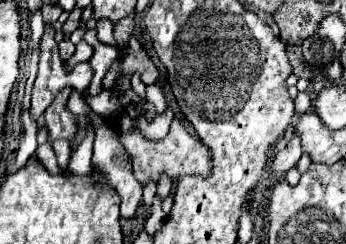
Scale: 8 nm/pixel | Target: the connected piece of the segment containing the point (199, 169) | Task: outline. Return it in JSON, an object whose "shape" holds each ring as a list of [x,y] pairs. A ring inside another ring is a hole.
{"shape":[[[173,118],[171,130],[163,140],[147,140],[143,136],[143,132],[139,130],[139,126],[135,124],[135,120],[133,120],[133,128],[127,134],[121,132],[115,122],[109,122],[109,126],[117,130],[123,148],[129,152],[135,178],[141,182],[141,186],[145,186],[149,182],[157,184],[161,174],[167,174],[169,178],[181,178],[181,176],[189,176],[189,174],[195,174],[195,176],[209,176],[211,174],[211,152],[207,152],[207,146],[201,140],[197,140],[197,136],[193,138],[187,132],[185,124],[179,118]]]}

